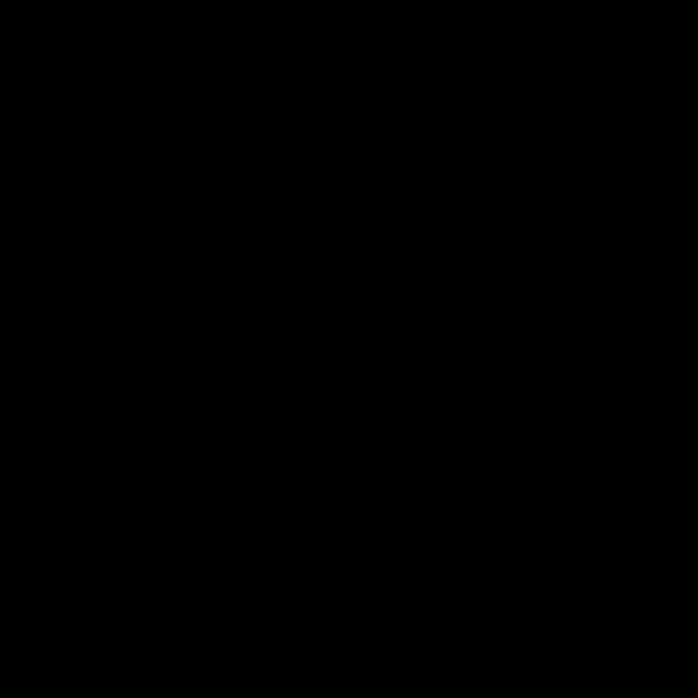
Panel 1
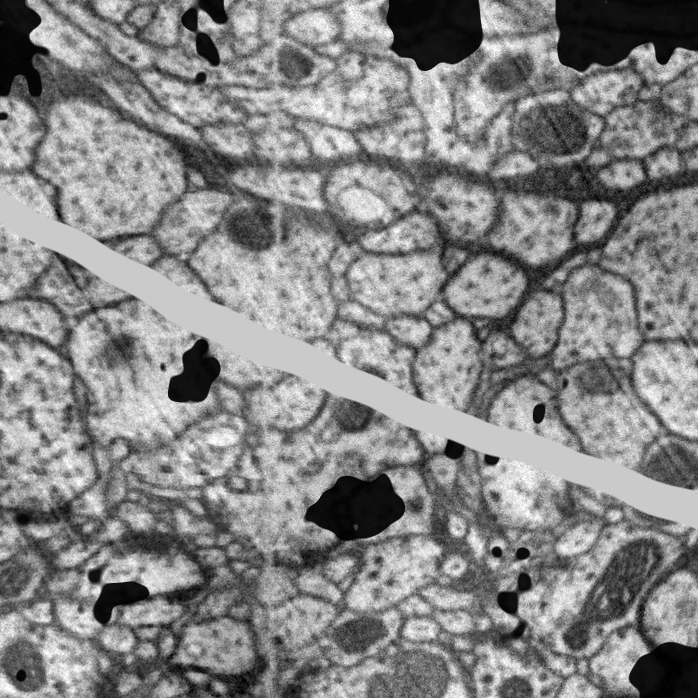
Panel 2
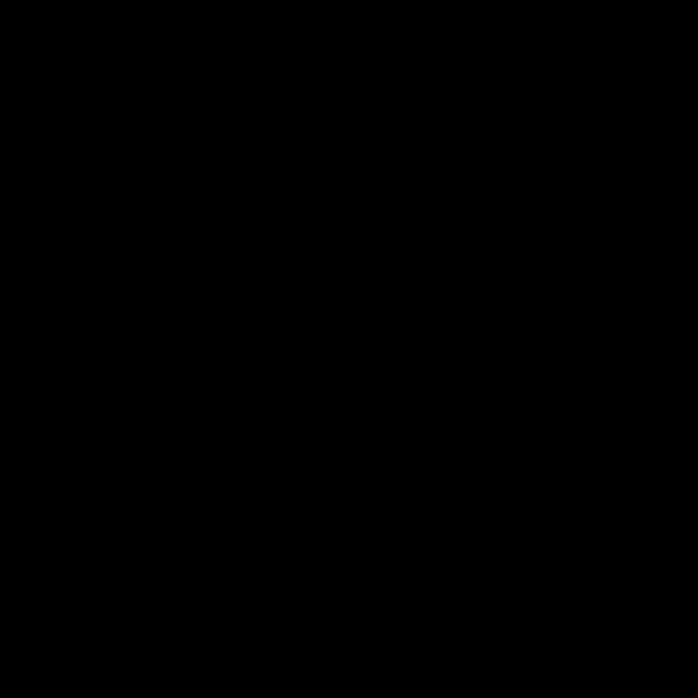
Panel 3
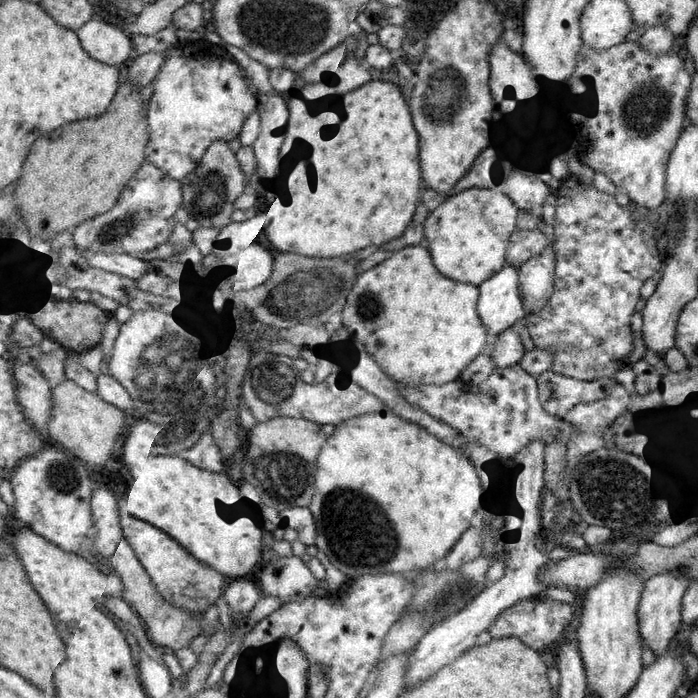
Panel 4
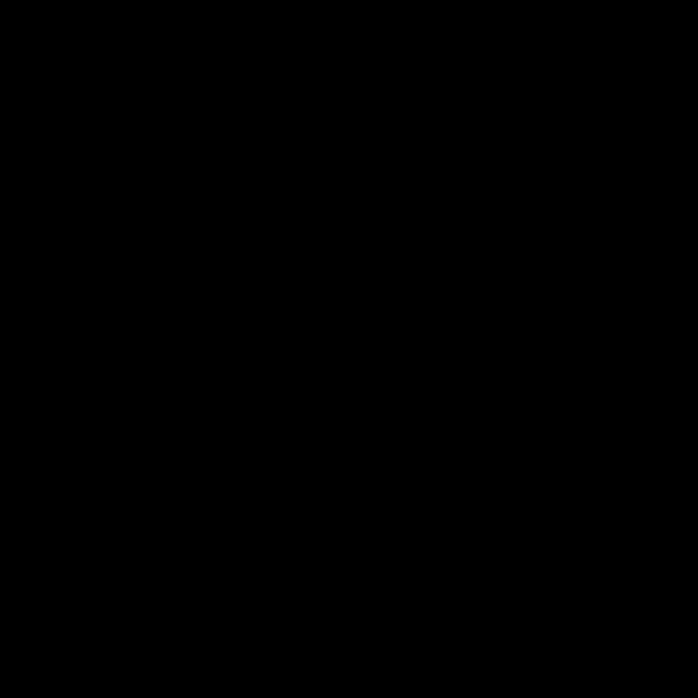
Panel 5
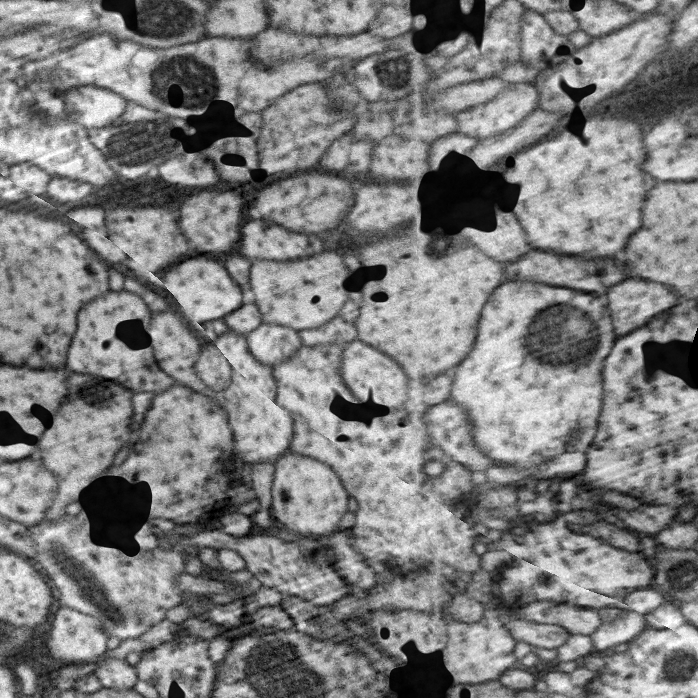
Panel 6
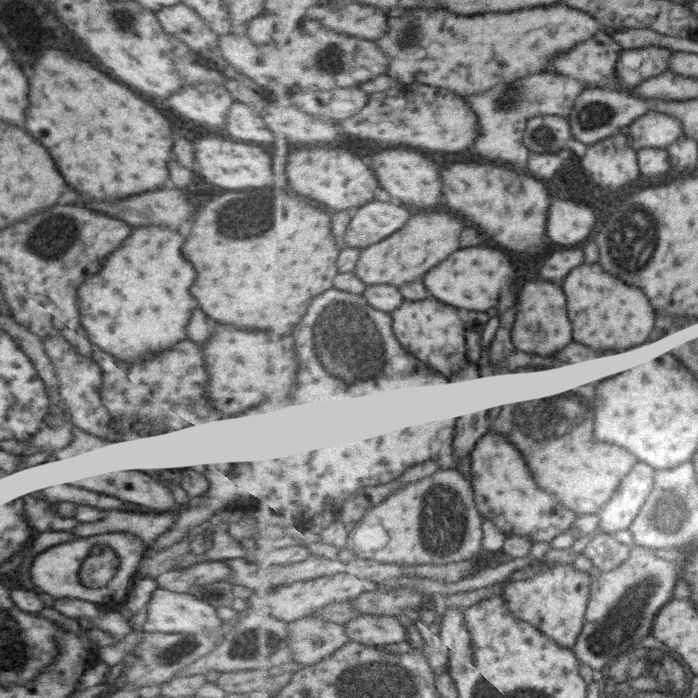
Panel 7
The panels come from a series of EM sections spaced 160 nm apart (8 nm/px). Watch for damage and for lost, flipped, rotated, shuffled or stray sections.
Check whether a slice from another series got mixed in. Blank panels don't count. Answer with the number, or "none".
4

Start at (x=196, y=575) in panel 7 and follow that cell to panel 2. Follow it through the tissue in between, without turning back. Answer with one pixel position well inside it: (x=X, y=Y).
(x=158, y=610)

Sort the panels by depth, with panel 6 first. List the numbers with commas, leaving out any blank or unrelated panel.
6, 2, 7

